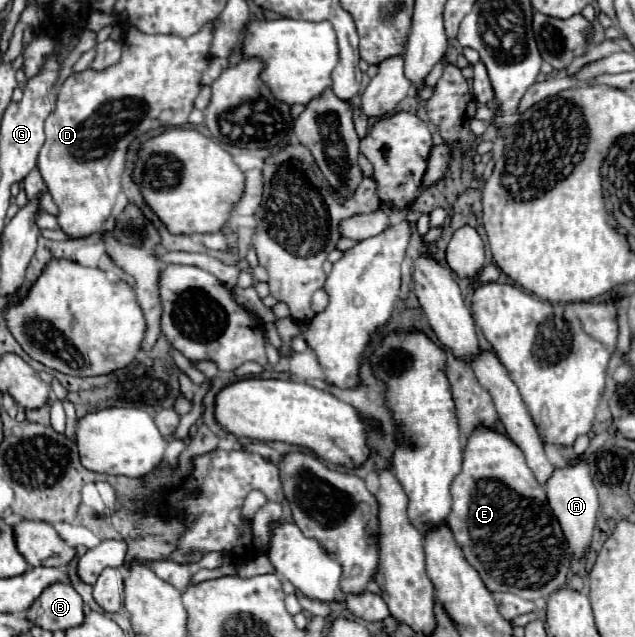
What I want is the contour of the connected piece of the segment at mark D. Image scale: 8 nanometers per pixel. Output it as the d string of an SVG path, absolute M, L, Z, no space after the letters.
M213 19L211 23L207 23L207 27L201 27L195 35L183 39L183 37L167 37L167 35L147 35L147 33L141 33L137 27L129 27L127 33L125 33L125 39L123 39L123 51L121 51L121 57L119 57L119 63L111 65L111 67L105 67L103 71L95 71L95 69L87 69L87 71L81 71L81 73L71 73L65 83L61 85L59 89L59 95L57 95L57 109L47 117L45 121L45 145L41 149L41 155L39 155L39 173L53 197L53 203L57 205L59 213L57 213L57 223L59 223L59 229L71 239L81 239L81 237L87 237L87 235L93 235L93 233L99 233L101 231L101 225L105 223L105 219L109 217L111 209L113 209L113 203L121 191L121 177L123 177L123 171L125 171L125 161L127 161L127 149L131 145L131 141L135 141L137 137L141 137L143 133L151 131L151 129L159 129L159 127L181 127L187 123L189 119L189 113L193 111L193 101L195 97L199 95L201 91L201 75L203 71L209 67L209 61L211 61L211 41L213 41L213 31L215 31L215 25L217 21Z

